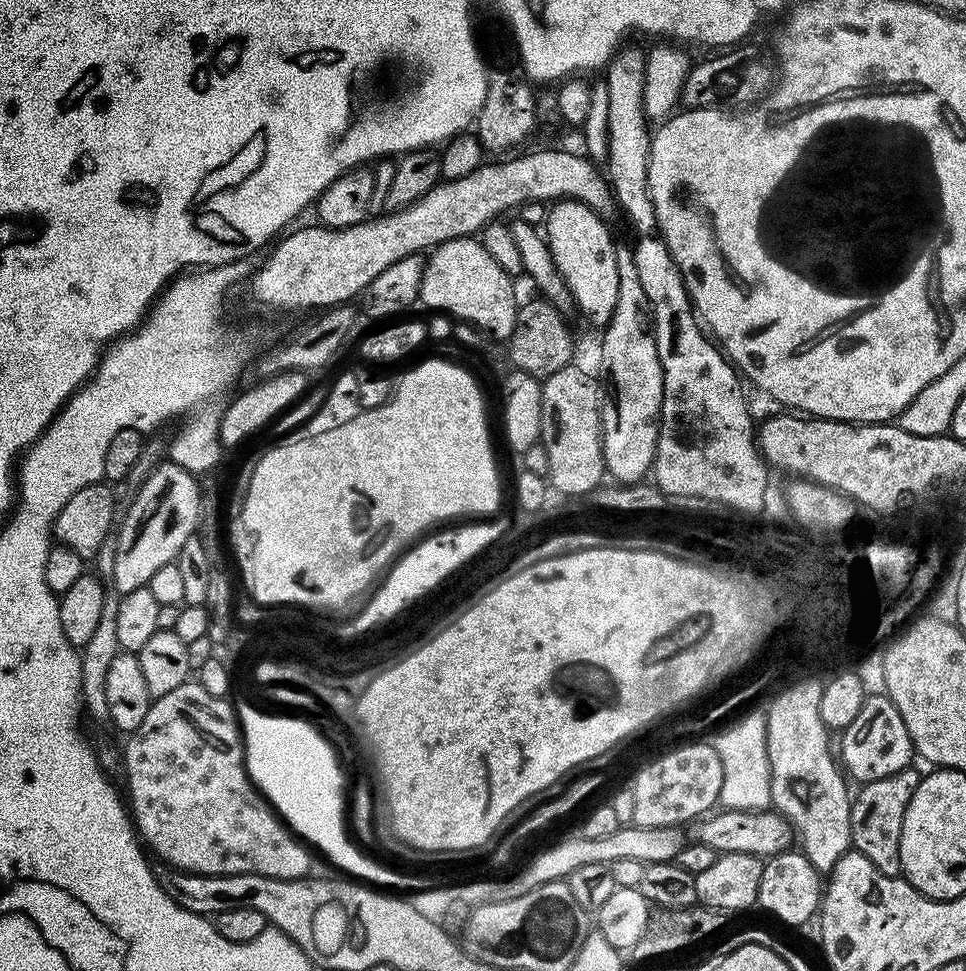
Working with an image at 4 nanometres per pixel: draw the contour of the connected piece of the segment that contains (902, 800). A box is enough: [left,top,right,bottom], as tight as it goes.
[852,766,922,876]

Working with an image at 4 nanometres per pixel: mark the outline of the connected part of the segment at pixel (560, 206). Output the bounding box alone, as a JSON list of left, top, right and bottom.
[542,200,618,326]

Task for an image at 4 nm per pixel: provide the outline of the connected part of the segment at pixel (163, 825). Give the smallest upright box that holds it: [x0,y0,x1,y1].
[122,682,313,880]

